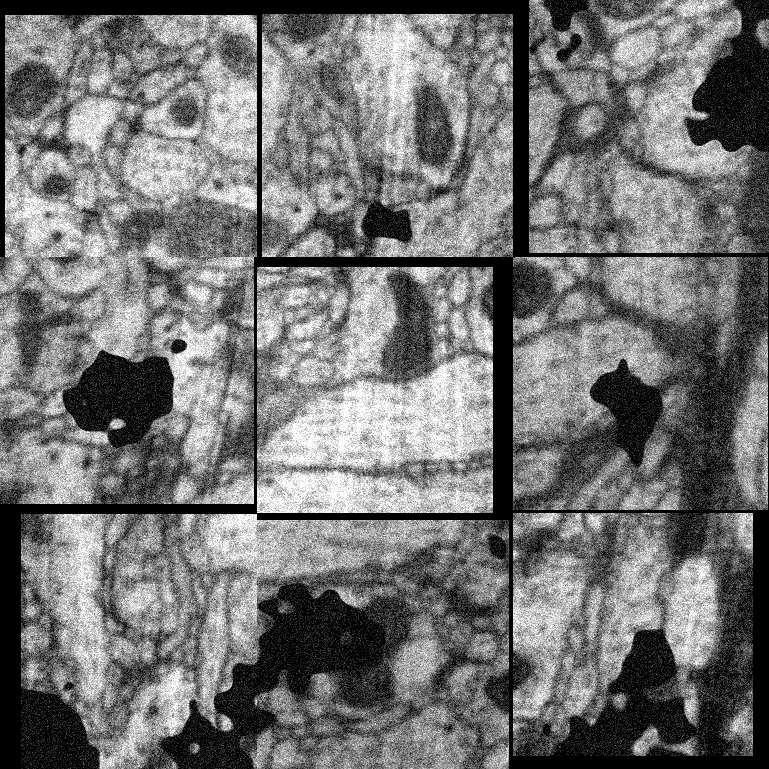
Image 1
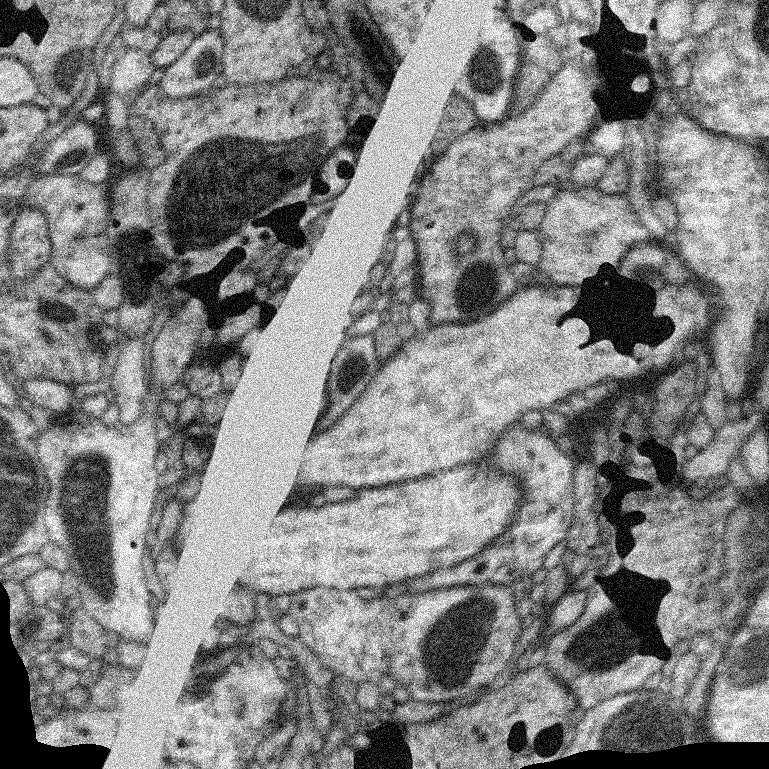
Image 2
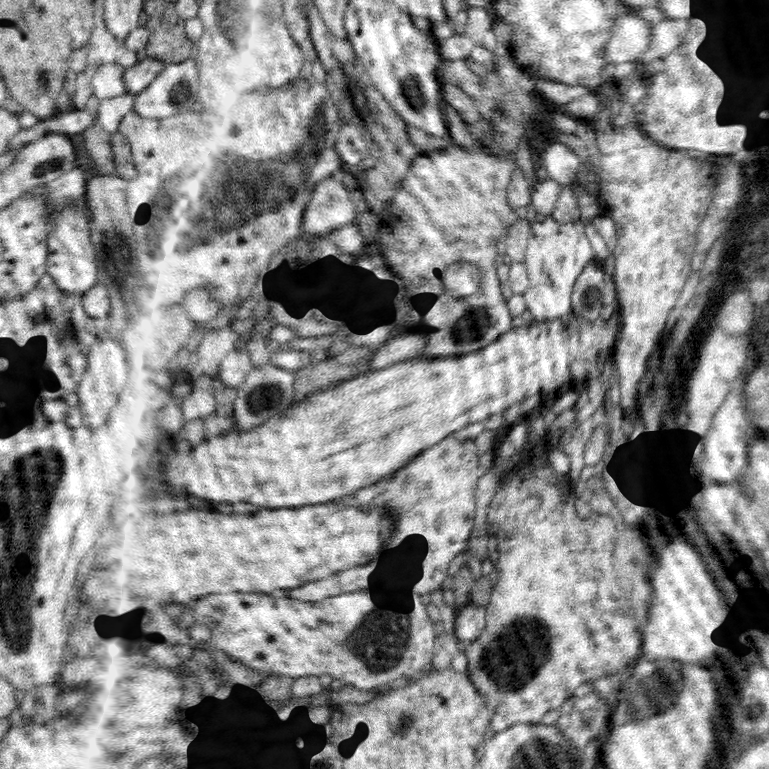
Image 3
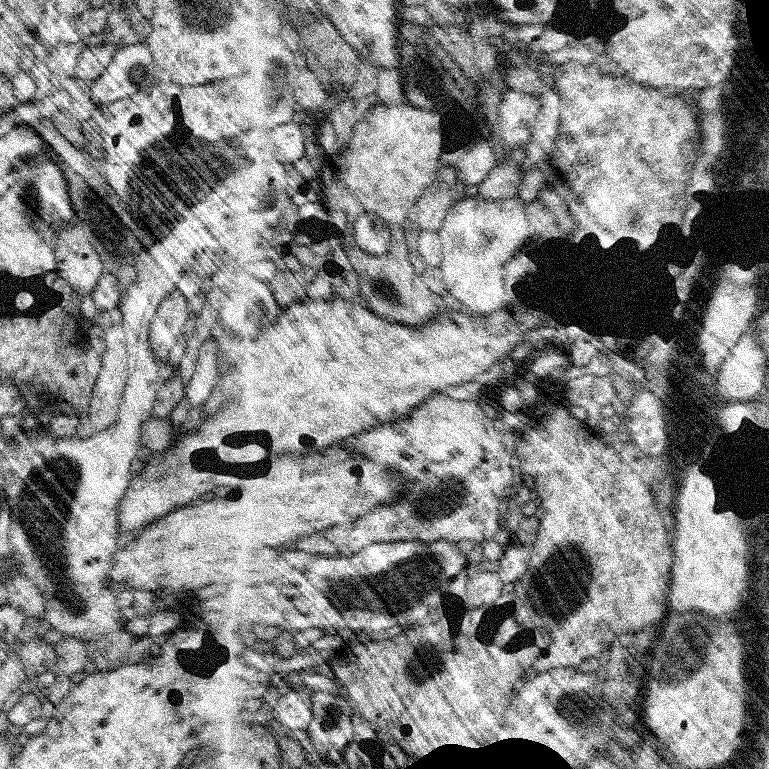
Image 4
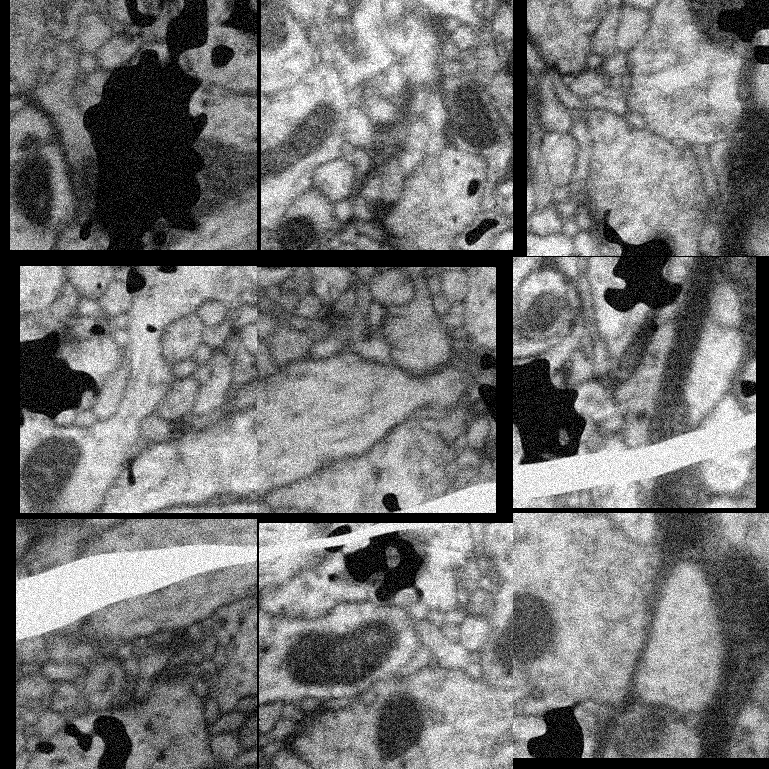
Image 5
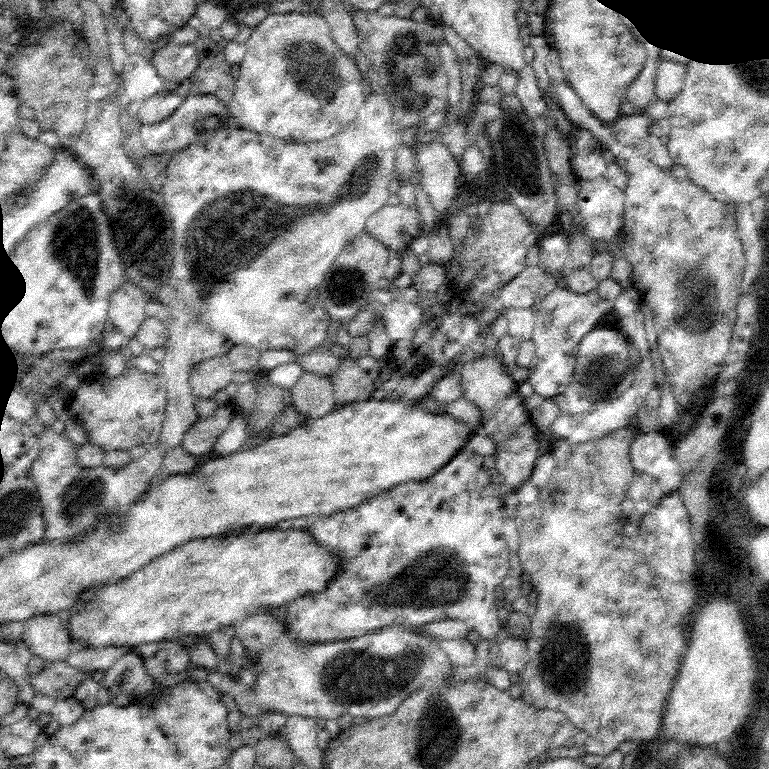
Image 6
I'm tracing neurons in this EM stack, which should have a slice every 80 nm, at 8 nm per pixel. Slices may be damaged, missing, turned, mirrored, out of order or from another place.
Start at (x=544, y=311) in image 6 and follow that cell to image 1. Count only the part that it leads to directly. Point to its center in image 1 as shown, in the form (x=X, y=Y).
(x=526, y=275)

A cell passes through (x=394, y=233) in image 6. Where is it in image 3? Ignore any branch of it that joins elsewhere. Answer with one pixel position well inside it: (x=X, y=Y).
(x=333, y=206)

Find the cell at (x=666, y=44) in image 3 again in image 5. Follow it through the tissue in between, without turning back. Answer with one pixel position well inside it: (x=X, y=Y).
(x=633, y=23)

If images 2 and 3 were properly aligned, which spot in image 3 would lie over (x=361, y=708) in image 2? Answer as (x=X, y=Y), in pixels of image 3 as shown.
(x=302, y=697)

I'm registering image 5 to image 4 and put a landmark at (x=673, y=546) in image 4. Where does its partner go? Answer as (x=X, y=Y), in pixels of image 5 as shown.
(x=652, y=638)

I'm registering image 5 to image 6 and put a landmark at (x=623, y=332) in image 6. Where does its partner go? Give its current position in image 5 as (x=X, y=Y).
(x=558, y=273)

